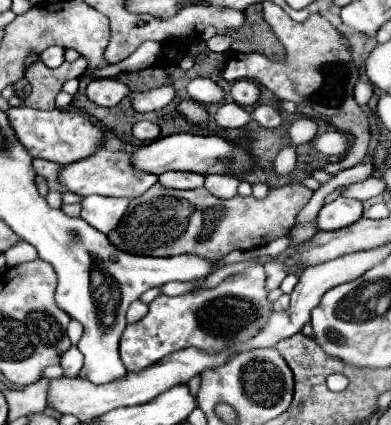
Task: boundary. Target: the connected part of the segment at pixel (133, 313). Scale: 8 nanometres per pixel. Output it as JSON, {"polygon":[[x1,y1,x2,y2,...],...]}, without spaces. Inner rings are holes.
{"polygon":[[142,300,132,302,130,308,128,308,128,316,126,316,126,318,128,318,128,324,136,322,138,318,142,318,146,312,148,312,148,304,146,304,146,302,142,302]]}

